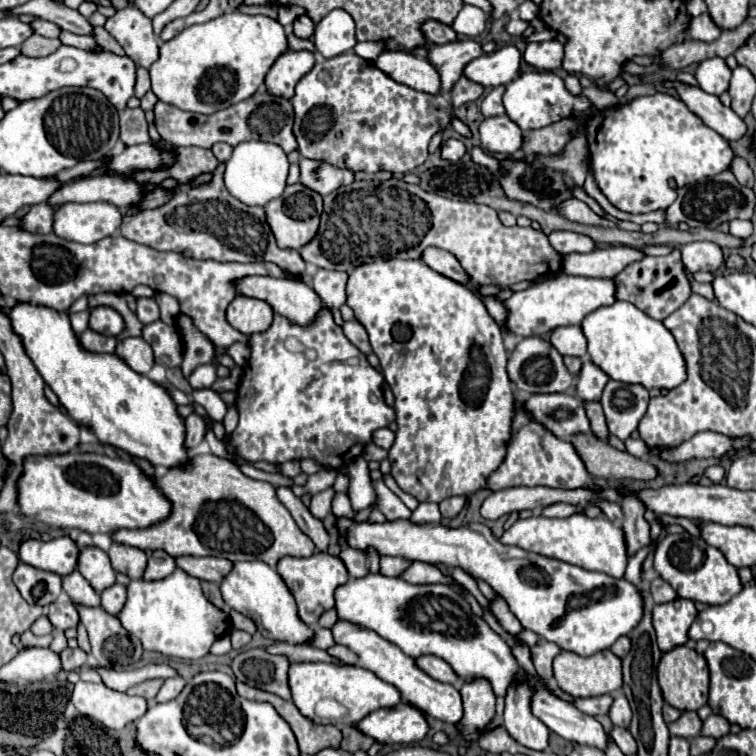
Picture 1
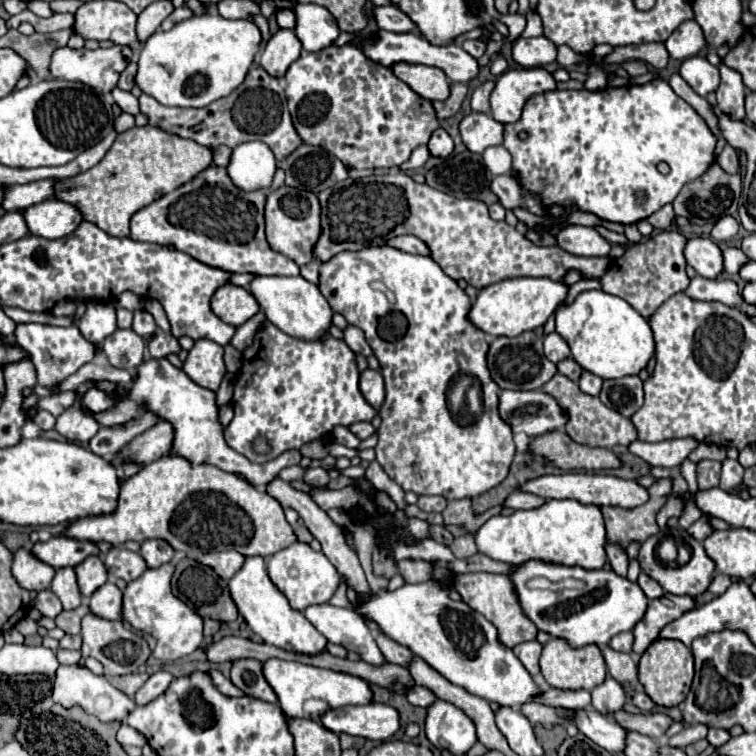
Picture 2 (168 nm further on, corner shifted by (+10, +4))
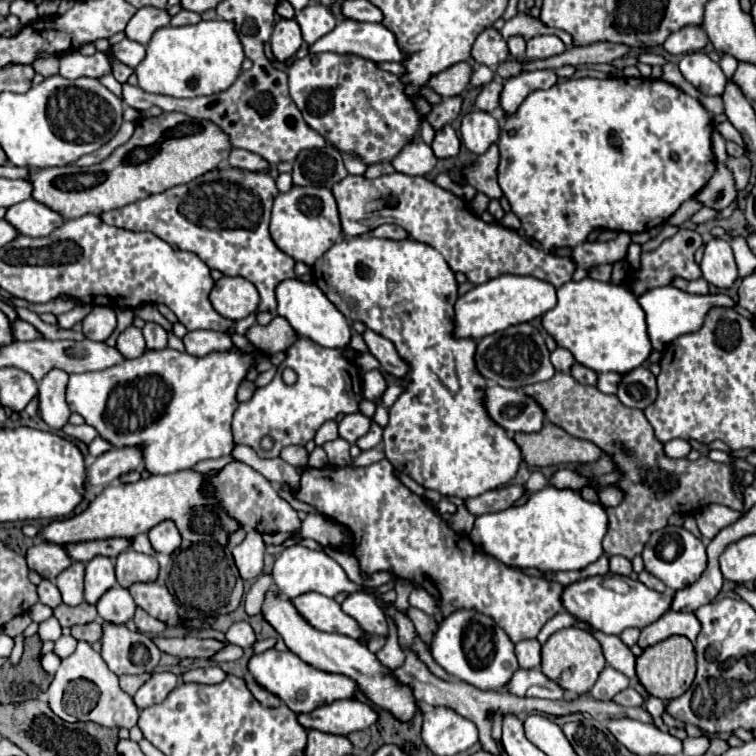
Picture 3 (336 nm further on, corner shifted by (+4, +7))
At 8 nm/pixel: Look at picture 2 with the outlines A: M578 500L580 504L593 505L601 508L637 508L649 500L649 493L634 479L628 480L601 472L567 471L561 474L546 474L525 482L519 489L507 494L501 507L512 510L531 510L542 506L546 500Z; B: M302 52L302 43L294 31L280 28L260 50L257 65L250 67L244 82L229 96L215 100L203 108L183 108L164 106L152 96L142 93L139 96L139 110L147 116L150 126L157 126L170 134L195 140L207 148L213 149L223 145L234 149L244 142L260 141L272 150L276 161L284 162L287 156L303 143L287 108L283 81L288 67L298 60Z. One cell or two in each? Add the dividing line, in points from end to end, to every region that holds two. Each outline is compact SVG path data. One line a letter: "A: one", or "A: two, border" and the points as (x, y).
A: two, border (518, 489), (540, 495), (545, 500)
B: two, border (256, 65), (263, 67), (271, 75), (282, 79)

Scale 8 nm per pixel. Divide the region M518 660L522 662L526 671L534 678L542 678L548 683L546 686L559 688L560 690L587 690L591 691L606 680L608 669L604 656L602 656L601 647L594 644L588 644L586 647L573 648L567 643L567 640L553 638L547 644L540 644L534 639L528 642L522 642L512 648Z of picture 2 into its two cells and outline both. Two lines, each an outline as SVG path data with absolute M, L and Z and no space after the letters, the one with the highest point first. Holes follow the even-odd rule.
M553 637L547 644L543 645L539 667L540 678L544 676L544 680L548 682L544 684L560 690L591 691L609 676L601 647L588 644L586 647L573 648L567 643L567 640Z
M534 639L528 642L522 642L514 646L514 654L518 657L518 660L522 662L526 671L529 672L534 678L540 676L539 660L542 653L543 645Z

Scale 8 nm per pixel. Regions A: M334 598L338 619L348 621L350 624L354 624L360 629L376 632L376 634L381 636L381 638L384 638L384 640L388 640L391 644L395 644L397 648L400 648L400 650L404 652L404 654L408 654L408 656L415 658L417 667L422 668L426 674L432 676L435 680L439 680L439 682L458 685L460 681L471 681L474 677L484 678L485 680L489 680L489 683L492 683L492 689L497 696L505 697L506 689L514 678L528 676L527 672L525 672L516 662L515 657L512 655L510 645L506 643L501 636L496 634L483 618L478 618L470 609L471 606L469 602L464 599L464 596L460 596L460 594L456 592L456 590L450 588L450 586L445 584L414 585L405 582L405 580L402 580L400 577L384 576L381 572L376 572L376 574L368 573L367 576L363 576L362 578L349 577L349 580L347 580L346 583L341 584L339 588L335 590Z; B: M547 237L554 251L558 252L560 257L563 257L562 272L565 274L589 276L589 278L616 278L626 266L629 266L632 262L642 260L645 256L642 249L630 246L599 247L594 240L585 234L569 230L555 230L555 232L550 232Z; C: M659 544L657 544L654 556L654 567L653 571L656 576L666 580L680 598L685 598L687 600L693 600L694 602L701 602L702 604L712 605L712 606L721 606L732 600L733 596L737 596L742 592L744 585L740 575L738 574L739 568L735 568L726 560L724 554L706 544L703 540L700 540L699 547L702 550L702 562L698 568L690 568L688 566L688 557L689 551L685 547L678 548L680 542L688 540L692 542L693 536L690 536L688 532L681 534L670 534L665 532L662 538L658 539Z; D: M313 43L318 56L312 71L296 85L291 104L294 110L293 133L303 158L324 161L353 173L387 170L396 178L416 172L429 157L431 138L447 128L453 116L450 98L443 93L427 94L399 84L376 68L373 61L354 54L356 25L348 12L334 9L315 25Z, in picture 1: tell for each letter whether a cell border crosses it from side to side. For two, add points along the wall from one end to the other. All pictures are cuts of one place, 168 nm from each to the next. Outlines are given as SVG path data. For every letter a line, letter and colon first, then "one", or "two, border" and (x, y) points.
A: two, border (416, 659), (420, 655), (437, 655), (451, 667), (460, 680)
B: two, border (598, 246), (590, 251), (572, 252), (563, 257)
C: one
D: two, border (352, 51), (348, 50), (332, 57), (318, 56)

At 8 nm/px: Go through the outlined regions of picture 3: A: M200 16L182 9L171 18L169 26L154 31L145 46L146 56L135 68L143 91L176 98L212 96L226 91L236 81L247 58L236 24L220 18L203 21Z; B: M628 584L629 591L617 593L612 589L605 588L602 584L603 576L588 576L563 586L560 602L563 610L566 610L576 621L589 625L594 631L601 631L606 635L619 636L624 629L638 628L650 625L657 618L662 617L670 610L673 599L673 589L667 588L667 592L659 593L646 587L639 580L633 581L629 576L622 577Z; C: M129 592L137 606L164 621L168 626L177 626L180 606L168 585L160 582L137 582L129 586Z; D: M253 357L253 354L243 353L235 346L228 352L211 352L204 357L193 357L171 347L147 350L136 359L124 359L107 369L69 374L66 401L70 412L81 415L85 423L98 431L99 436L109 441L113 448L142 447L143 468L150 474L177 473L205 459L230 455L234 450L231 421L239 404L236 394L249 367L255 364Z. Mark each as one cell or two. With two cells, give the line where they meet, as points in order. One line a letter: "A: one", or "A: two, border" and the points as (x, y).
A: two, border (201, 20), (180, 26), (169, 26)
B: one
C: one
D: one

